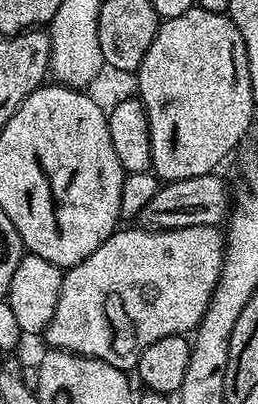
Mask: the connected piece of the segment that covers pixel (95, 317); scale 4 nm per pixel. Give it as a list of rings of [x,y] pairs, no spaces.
[[[219,226],[125,227],[128,227],[125,231],[124,228],[118,229],[109,239],[102,241],[102,245],[98,245],[86,261],[64,271],[62,293],[58,293],[58,309],[54,309],[54,317],[42,332],[42,339],[48,342],[49,348],[101,359],[128,373],[140,360],[140,352],[154,345],[154,341],[195,332],[218,285],[220,266],[224,260],[224,237]]]

